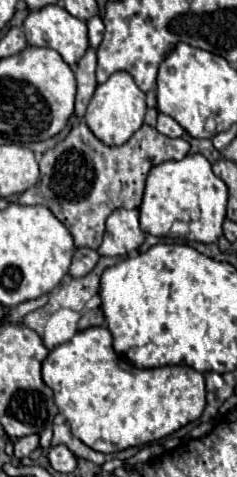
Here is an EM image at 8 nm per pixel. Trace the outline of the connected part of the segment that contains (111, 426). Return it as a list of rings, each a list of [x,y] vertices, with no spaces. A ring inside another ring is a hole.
[[[92,326],[80,330],[72,340],[56,346],[42,362],[42,380],[54,392],[54,402],[60,414],[70,424],[70,430],[86,446],[98,452],[120,452],[132,446],[144,446],[156,442],[178,428],[200,418],[206,406],[204,376],[188,366],[162,366],[138,370],[124,362],[112,348],[112,334],[104,326]]]

